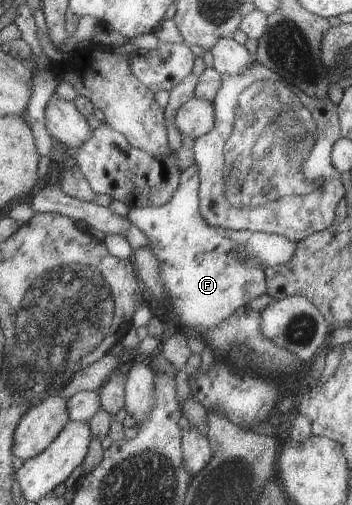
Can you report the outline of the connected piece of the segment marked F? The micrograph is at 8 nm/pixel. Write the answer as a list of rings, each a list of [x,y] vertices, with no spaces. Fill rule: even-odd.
[[[196,163],[181,172],[180,182],[172,198],[158,207],[130,207],[127,217],[150,240],[149,246],[160,262],[160,284],[164,284],[164,292],[168,294],[166,321],[173,323],[178,329],[186,326],[199,330],[216,330],[224,320],[228,320],[237,308],[247,307],[257,296],[267,293],[267,282],[264,266],[278,266],[292,260],[296,254],[296,242],[276,233],[262,231],[246,231],[221,229],[208,226],[200,214],[199,197],[200,177]],[[238,252],[246,254],[246,260],[236,258]]]

